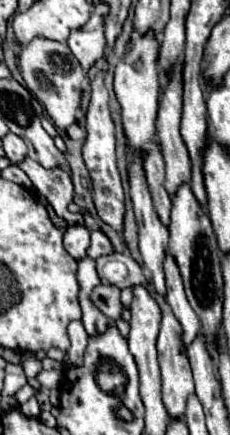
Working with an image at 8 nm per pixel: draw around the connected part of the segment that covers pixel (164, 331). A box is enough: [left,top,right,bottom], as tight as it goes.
[154,295,194,419]

